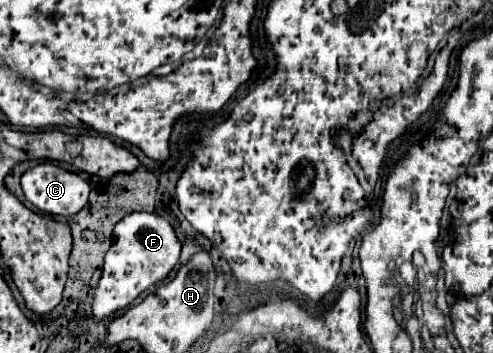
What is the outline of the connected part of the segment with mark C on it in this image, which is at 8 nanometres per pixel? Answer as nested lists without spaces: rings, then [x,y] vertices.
[[[49,162],[29,168],[21,176],[21,188],[23,188],[27,202],[31,202],[35,208],[39,208],[41,212],[51,214],[51,216],[73,216],[73,214],[77,214],[87,204],[89,190],[91,190],[89,184],[79,174],[69,172],[69,170],[55,166],[55,164],[49,164]]]

